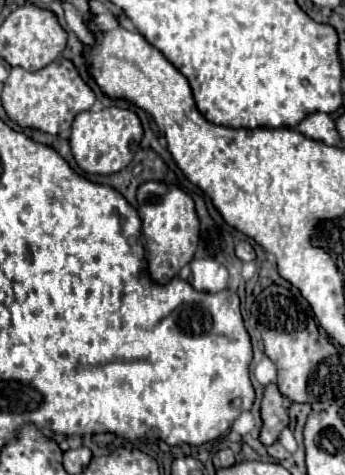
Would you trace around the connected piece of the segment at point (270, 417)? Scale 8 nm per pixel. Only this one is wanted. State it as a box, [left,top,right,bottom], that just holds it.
[260,384,288,444]

